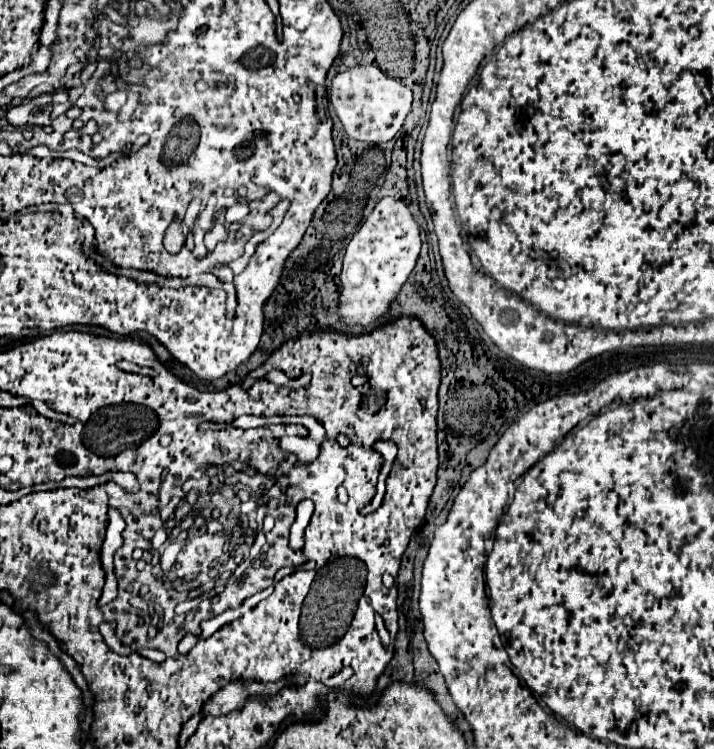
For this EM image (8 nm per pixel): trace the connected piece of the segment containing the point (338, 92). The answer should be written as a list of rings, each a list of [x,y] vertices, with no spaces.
[[[355,66],[345,72],[339,72],[331,82],[329,100],[345,128],[345,132],[363,142],[383,144],[391,140],[405,122],[405,116],[411,110],[411,90],[403,86],[397,78],[387,76],[377,66]]]

